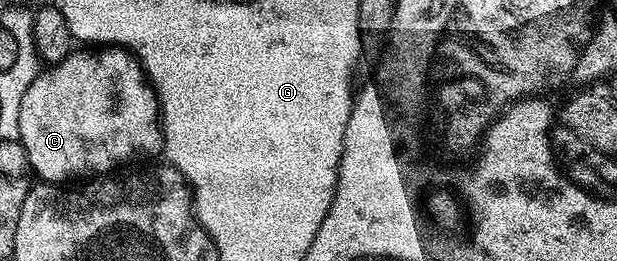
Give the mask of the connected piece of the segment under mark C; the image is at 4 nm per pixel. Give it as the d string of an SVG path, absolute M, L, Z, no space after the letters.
M98 46L93 50L86 50L90 52L81 52L81 50L75 50L71 52L68 58L64 58L59 64L49 65L45 70L39 71L38 77L32 82L32 86L28 86L28 91L24 94L24 103L20 106L20 134L18 140L24 146L24 150L28 154L28 162L30 163L31 173L39 181L52 179L53 181L61 181L66 177L66 173L70 172L91 172L91 170L105 170L110 168L110 164L118 164L118 160L126 160L126 156L138 156L138 152L154 152L154 148L164 148L164 137L162 135L162 122L161 120L154 124L154 117L160 114L158 107L158 96L154 93L154 85L150 83L146 72L142 69L142 64L138 60L138 57L133 52L121 47L121 46Z

